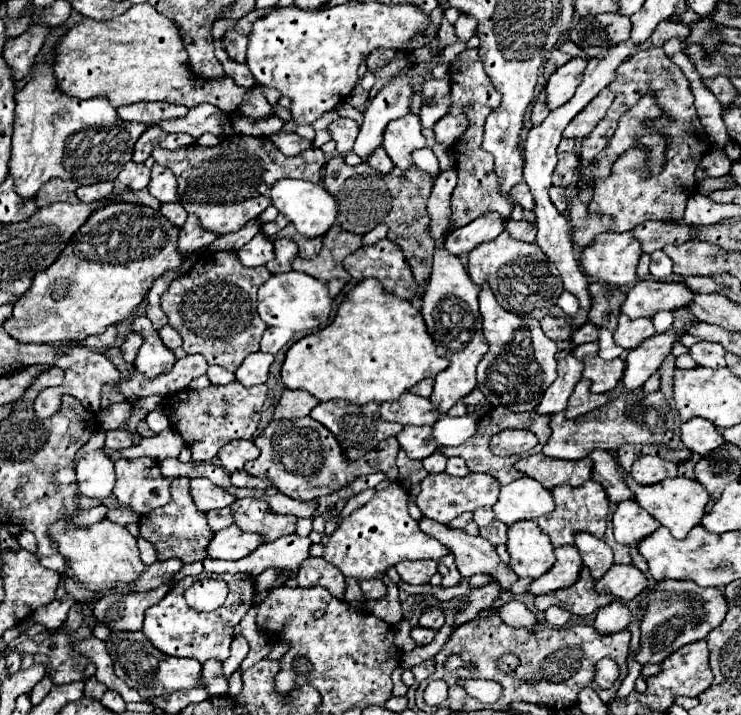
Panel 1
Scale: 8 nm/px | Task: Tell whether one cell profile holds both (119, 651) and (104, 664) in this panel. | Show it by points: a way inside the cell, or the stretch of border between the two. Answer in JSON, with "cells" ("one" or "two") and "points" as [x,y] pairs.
{"cells":"two","points":[[105,642],[107,652],[113,659],[115,674],[131,688],[139,692],[145,700]]}

